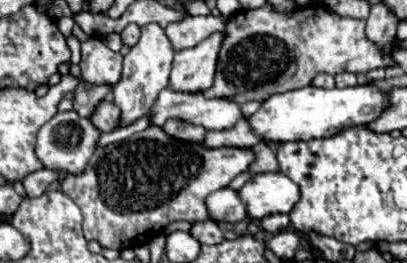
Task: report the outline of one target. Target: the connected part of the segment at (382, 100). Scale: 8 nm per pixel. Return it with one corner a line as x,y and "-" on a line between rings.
373,84
355,88
315,88
305,86
299,90
289,90
285,94
269,96
261,108
247,118
251,132
269,142
299,142
313,138
329,138
345,128
361,126
375,120
387,108
387,94
383,94

